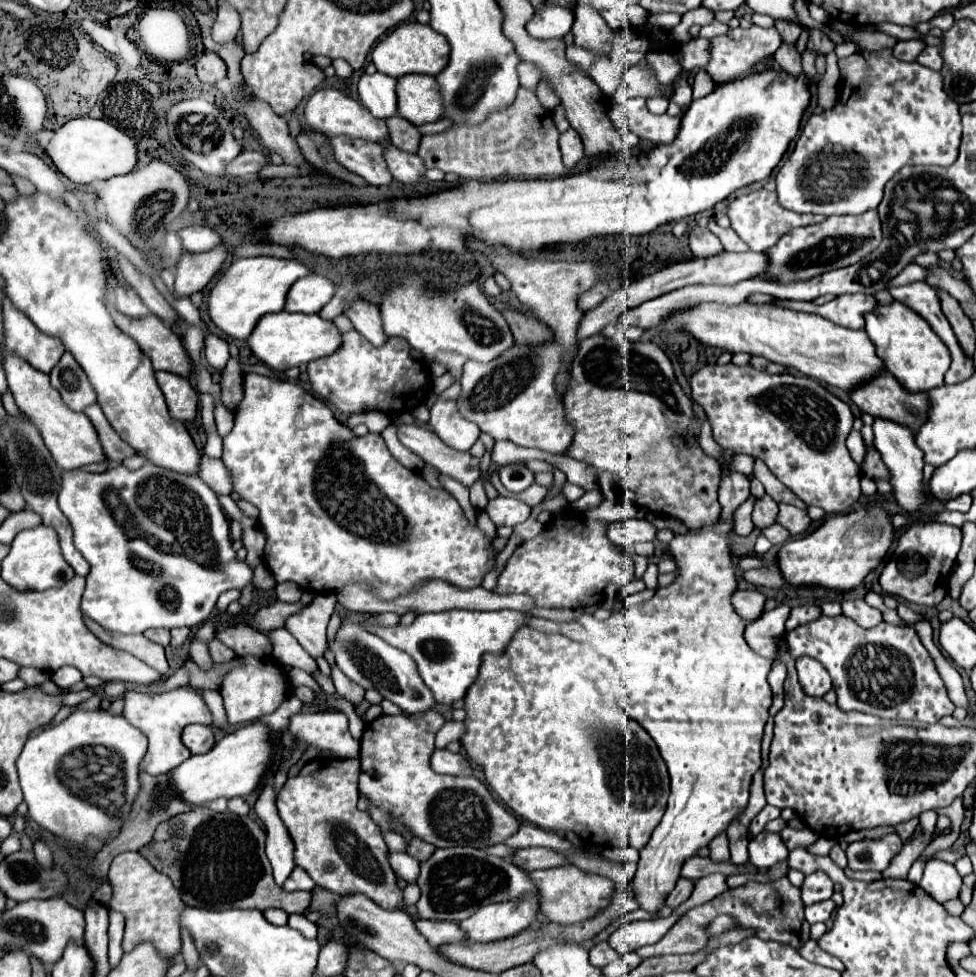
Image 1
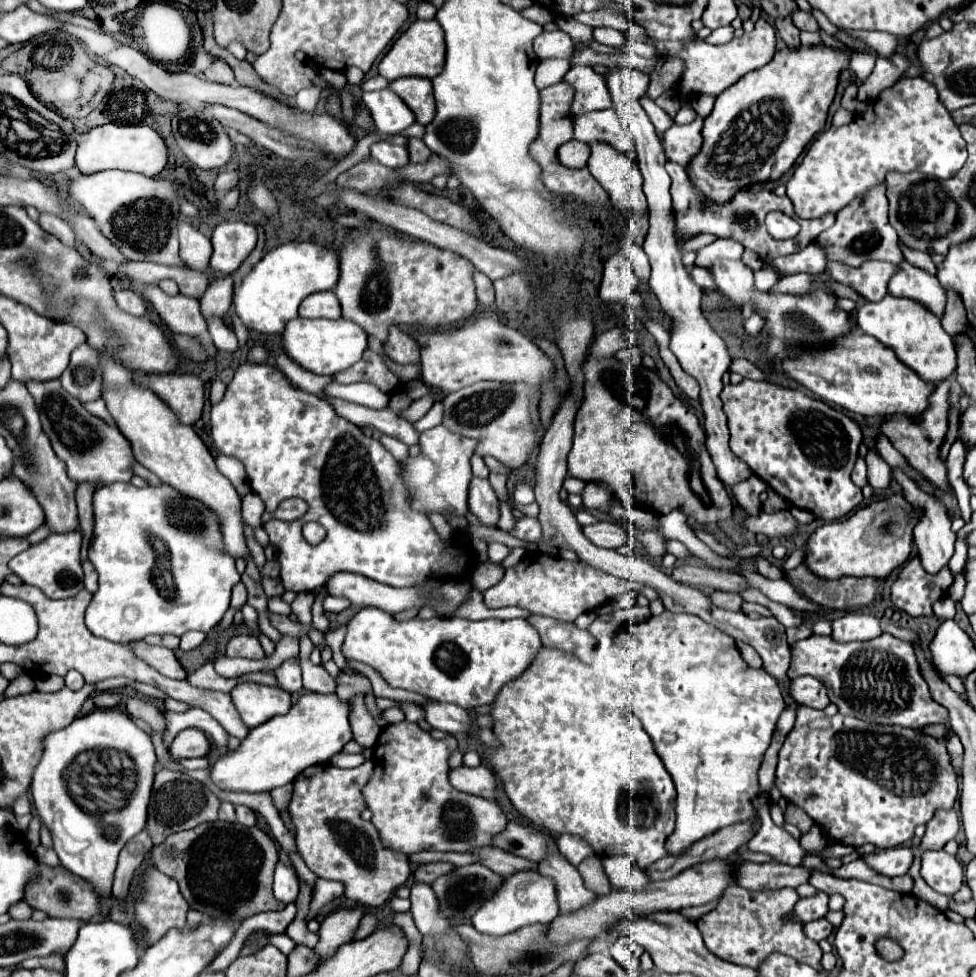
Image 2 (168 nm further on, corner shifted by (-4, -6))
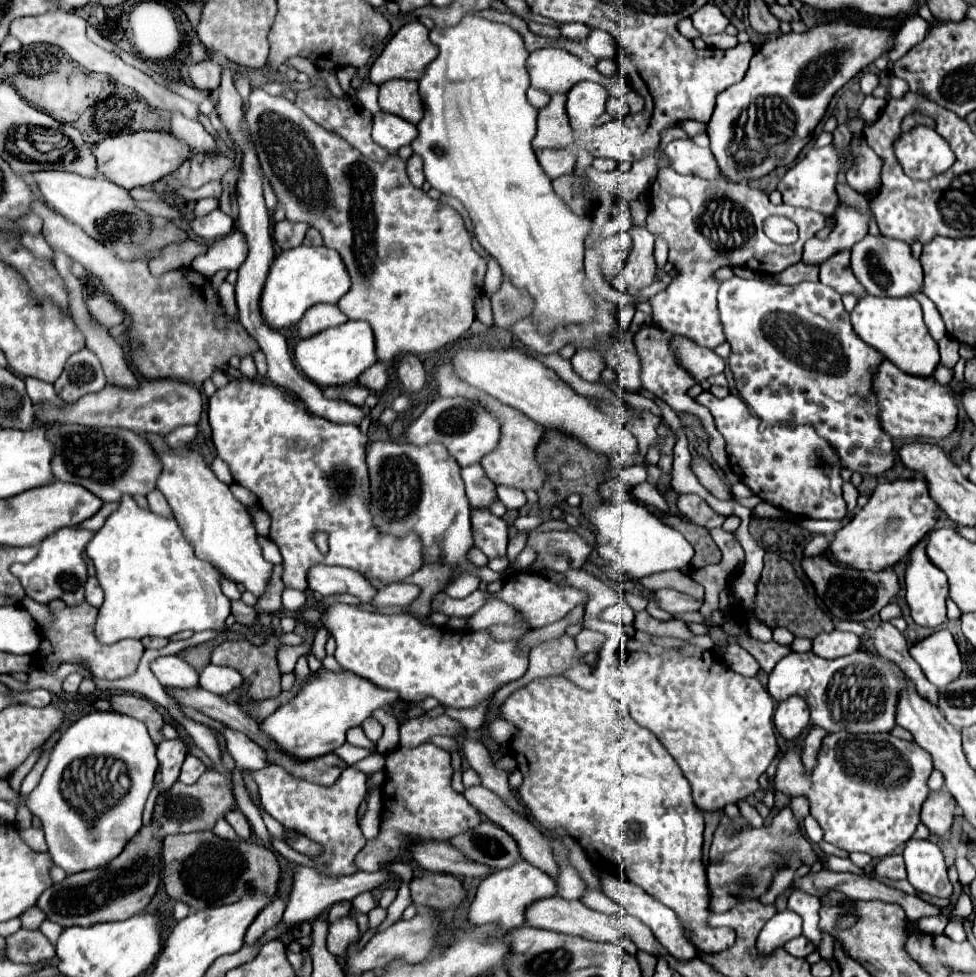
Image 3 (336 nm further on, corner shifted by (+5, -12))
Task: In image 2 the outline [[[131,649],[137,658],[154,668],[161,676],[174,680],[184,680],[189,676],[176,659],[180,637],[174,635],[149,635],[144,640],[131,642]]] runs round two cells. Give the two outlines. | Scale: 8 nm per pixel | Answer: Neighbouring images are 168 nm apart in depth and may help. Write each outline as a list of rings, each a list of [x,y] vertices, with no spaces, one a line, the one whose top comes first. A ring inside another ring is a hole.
[[[149,635],[144,640],[147,644],[169,648],[173,651],[179,649],[180,645],[180,637],[174,635]]]
[[[145,640],[131,642],[130,645],[134,655],[154,668],[161,676],[174,680],[184,680],[189,676],[176,659],[175,651],[147,644]]]

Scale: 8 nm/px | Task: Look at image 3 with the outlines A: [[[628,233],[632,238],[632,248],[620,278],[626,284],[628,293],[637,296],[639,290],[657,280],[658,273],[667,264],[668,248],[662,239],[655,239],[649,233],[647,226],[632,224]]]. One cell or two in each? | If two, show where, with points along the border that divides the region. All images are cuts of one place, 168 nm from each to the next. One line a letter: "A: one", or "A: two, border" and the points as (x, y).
A: two, border (656, 239), (653, 246), (653, 254), (656, 268), (659, 271)

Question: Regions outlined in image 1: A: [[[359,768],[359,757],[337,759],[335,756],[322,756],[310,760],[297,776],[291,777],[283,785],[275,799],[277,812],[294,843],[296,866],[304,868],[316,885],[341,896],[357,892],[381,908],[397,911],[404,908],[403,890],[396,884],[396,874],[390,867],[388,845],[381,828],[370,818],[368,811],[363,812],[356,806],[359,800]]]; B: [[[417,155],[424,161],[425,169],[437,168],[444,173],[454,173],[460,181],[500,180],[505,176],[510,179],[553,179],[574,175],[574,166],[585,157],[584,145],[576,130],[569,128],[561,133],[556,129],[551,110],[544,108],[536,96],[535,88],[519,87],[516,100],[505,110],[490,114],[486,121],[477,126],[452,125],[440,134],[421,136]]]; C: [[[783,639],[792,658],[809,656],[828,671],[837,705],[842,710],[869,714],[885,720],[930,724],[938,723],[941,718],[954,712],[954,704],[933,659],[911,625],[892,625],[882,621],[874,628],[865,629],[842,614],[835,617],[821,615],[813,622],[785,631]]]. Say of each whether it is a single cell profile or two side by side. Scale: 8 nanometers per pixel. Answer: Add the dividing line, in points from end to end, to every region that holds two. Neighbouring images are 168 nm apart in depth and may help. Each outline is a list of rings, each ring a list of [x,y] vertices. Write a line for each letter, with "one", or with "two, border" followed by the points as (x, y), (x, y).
A: one
B: two, border (561, 133), (558, 136), (559, 152), (563, 163), (573, 169)
C: one

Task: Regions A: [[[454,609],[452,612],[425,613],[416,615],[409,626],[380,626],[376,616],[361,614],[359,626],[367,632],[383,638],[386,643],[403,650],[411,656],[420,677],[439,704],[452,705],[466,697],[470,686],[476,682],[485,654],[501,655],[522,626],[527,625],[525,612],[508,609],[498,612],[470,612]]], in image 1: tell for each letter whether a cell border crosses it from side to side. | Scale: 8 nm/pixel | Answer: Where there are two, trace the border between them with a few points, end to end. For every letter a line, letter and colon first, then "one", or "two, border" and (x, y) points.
A: one

